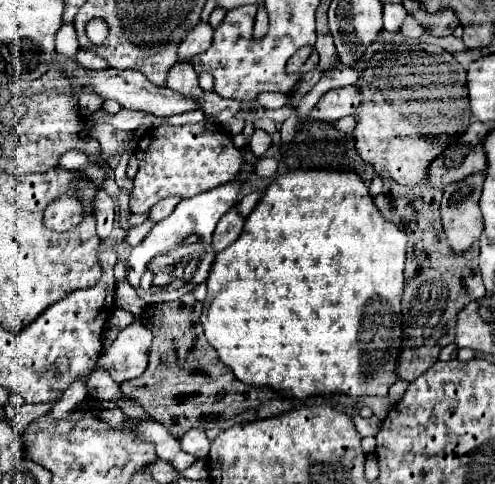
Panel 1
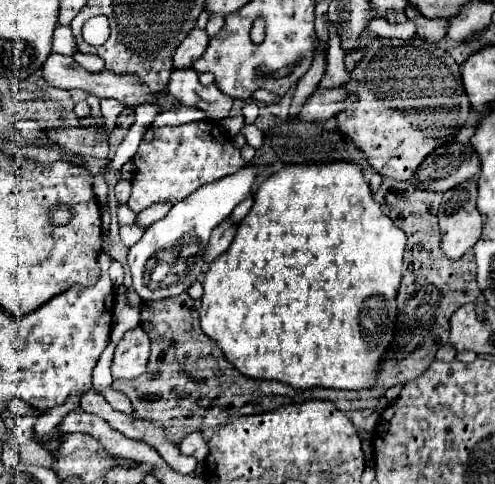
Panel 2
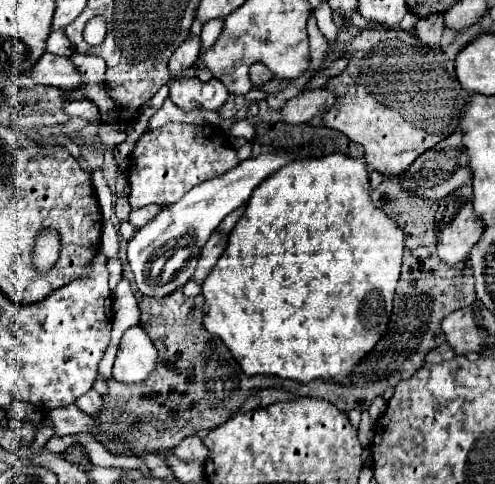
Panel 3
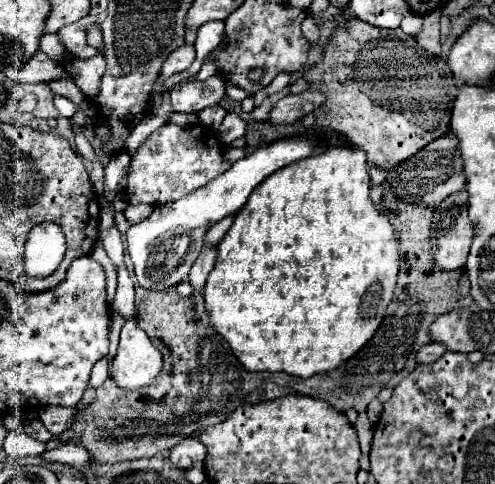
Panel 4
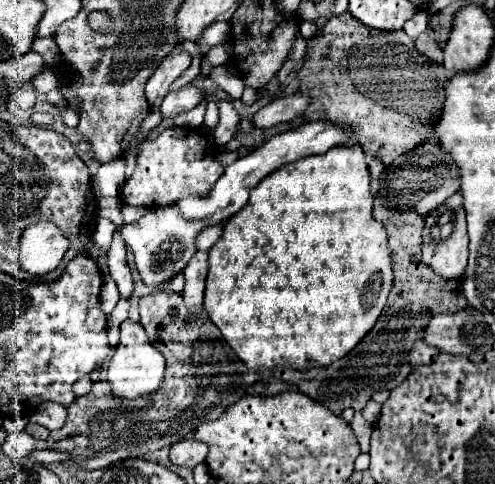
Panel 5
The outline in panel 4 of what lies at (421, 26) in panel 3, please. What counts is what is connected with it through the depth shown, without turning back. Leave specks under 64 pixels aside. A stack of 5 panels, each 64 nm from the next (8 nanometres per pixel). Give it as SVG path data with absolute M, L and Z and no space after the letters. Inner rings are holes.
M434 10L424 16L422 32L416 36L418 44L432 54L440 54L440 10Z

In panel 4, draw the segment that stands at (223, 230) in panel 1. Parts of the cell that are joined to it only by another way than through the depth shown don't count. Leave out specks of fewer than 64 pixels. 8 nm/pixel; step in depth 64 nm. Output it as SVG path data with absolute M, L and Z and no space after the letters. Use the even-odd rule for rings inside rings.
M204 246L200 256L198 256L198 260L194 262L194 266L192 266L190 274L188 274L188 280L190 280L190 284L192 284L196 294L200 294L204 290L204 282L206 282L210 270L214 268L216 256L218 256L216 246Z

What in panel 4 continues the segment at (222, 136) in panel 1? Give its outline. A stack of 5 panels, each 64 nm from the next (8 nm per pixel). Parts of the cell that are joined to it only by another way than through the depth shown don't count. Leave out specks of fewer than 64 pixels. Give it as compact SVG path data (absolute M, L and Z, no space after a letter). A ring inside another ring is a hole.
M164 124L152 132L132 154L128 170L126 198L130 204L168 204L208 184L230 168L230 162L222 156L222 144L214 130L204 126L180 128L176 124Z

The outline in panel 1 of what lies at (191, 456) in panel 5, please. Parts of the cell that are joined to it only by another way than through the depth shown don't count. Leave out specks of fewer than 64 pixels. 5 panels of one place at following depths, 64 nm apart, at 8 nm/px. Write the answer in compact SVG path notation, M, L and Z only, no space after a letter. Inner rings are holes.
M192 428L192 430L188 430L180 438L180 446L188 454L194 454L198 458L206 458L208 456L208 450L210 450L210 440L206 438L206 432L204 430Z

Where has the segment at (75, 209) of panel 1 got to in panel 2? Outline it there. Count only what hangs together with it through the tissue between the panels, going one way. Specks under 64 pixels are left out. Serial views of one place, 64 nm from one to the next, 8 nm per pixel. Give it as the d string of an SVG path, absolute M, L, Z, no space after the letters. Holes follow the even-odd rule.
M56 206L56 208L52 208L52 212L50 212L50 224L56 224L56 226L60 226L60 224L68 224L72 220L72 212L70 212L70 208L68 206Z

